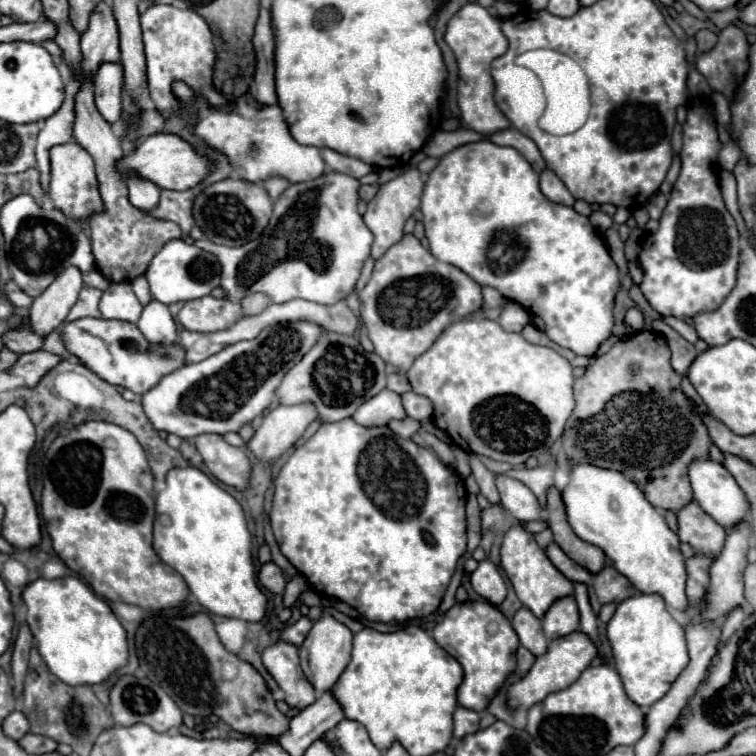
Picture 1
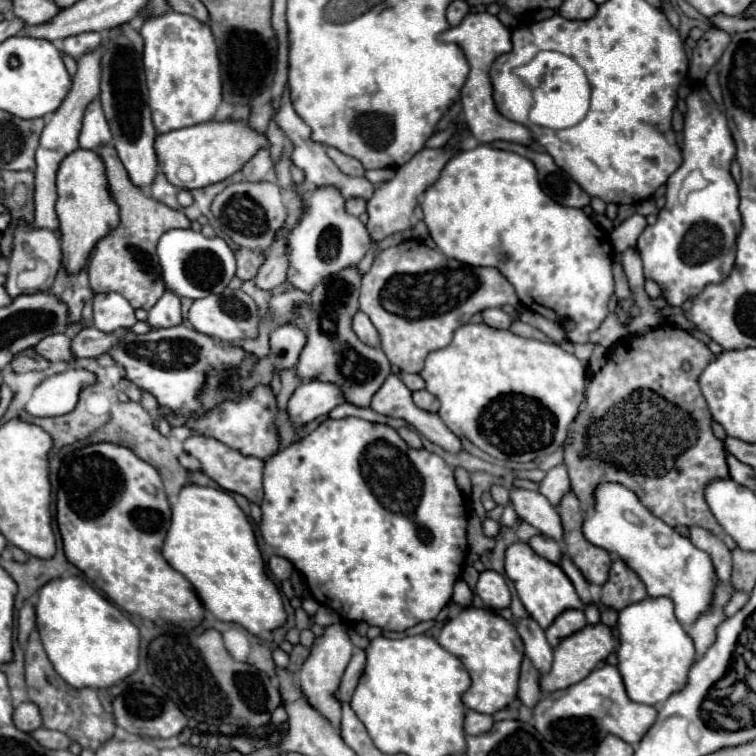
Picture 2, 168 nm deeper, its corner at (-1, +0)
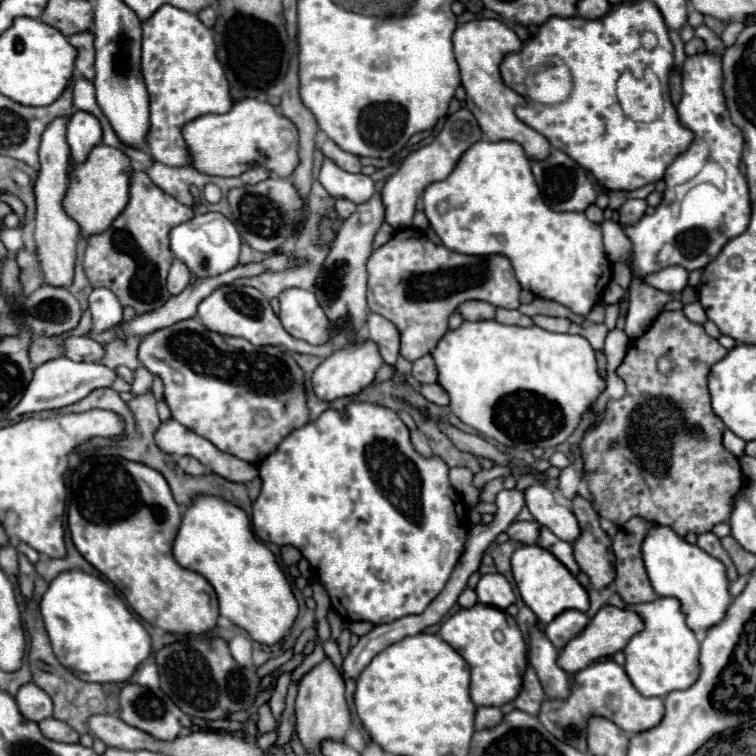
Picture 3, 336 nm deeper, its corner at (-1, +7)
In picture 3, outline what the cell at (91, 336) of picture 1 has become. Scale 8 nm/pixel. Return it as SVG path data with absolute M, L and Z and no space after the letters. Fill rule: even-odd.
M189 318L147 334L139 346L139 360L151 374L161 376L165 384L165 402L169 404L171 416L177 422L211 440L219 450L233 454L249 464L261 464L265 456L277 450L289 432L309 422L305 374L293 356L279 346L255 346L245 338L221 336L207 330L195 318ZM287 376L295 376L295 386L291 386Z

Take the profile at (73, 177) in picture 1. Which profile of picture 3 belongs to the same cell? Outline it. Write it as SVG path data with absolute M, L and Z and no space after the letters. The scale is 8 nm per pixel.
M97 144L91 150L87 162L71 164L65 210L81 226L81 234L85 238L107 230L111 222L123 212L125 204L129 202L131 172L131 160L119 148L111 148L107 144Z

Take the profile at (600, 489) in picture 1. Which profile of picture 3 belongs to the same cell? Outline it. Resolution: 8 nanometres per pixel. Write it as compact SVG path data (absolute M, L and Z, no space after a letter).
M655 526L643 540L643 560L655 592L659 596L673 596L681 600L683 612L687 614L687 626L693 632L709 630L725 618L725 608L729 608L733 596L729 594L725 566L717 558L703 552L697 544L691 546L671 528Z

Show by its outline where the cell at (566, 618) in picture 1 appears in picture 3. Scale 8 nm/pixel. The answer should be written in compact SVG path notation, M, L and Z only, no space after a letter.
M565 610L551 624L545 626L545 636L551 640L551 644L557 650L561 650L573 636L577 636L585 628L587 622L589 622L589 616L585 612Z

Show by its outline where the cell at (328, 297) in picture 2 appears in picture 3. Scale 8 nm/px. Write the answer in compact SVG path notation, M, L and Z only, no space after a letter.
M377 182L377 190L371 196L371 200L363 202L357 206L357 210L343 220L335 244L329 252L329 256L325 258L317 282L315 282L315 294L317 300L321 304L321 308L325 310L325 314L329 316L329 320L339 320L341 316L351 316L349 326L355 328L355 332L361 332L361 328L365 326L365 310L367 310L367 270L365 264L373 252L373 236L377 232L377 228L381 228L381 224L385 222L385 208L381 208L381 184Z

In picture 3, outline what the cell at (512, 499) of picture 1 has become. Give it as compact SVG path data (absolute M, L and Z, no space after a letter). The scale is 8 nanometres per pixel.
M543 484L529 486L525 490L525 500L533 518L541 526L547 526L559 540L565 542L577 540L577 536L581 534L581 528L577 528L577 518L573 516L571 510L557 504L553 492L547 486Z

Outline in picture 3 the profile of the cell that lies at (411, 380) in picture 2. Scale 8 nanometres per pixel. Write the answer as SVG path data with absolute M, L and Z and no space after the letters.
M425 354L425 356L421 356L419 360L413 362L413 378L421 384L437 382L437 368L435 368L431 354Z

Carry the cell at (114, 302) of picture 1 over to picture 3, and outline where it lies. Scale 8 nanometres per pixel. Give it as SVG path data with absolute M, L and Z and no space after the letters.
M95 288L89 294L89 312L93 318L93 332L105 332L117 326L123 318L123 308L117 296L107 288Z

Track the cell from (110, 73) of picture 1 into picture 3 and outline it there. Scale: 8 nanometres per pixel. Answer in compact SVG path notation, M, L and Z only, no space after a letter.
M77 110L67 124L67 144L71 150L71 164L81 164L87 160L93 146L101 144L103 130L99 120L83 110Z

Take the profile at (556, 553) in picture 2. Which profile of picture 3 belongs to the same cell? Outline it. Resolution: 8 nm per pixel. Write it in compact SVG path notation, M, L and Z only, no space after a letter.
M513 522L507 528L509 540L521 542L521 544L535 544L539 536L539 524L537 522Z

